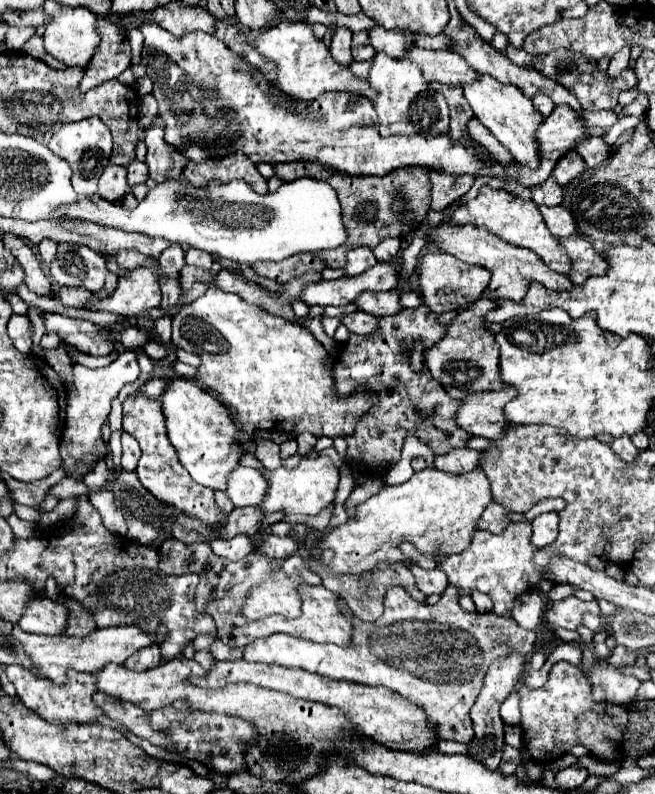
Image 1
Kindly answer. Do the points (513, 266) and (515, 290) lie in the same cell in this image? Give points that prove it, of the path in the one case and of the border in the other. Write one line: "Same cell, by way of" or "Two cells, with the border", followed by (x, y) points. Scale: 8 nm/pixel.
Same cell, by way of (515, 278)

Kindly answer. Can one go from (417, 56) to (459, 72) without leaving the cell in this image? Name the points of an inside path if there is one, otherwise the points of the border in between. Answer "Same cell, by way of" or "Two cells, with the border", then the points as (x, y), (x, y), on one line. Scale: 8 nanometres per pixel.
Same cell, by way of (439, 66)

